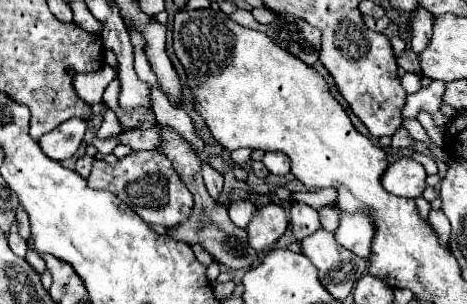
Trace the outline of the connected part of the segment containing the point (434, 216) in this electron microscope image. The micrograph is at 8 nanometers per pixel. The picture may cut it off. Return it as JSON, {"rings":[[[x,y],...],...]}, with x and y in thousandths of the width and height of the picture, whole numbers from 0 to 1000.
{"rings":[[[921,691],[916,737],[921,737],[921,743],[925,743],[925,757],[934,763],[934,776],[942,783],[946,809],[955,809],[955,816],[959,816],[959,783],[964,783],[964,730],[955,724],[951,697],[946,697],[946,691]]]}

